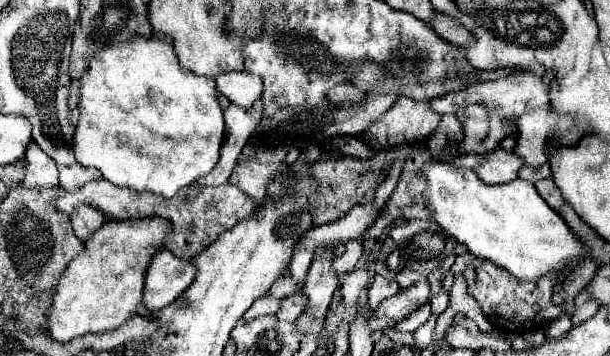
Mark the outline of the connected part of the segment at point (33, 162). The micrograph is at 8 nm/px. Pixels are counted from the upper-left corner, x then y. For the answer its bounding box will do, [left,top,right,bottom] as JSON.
[21,142,59,188]

